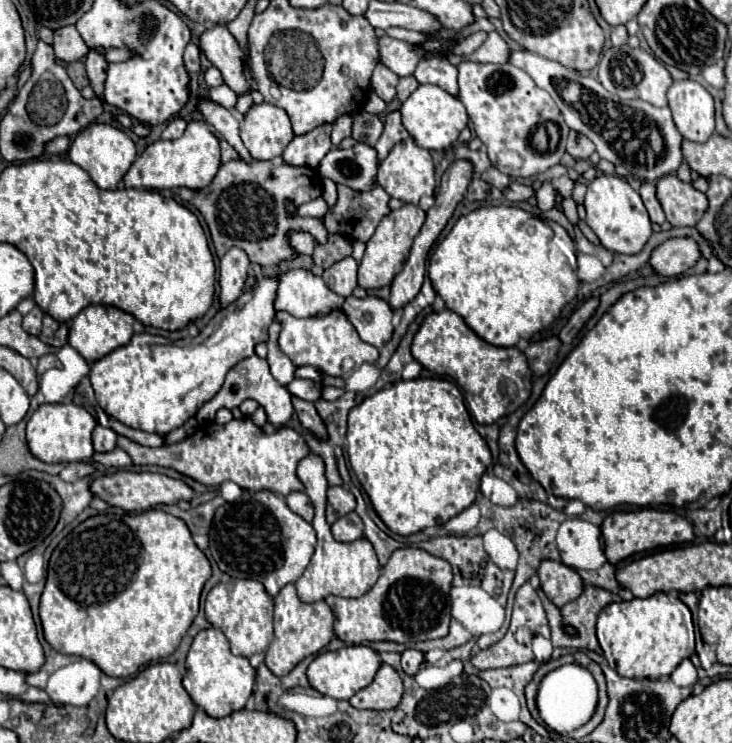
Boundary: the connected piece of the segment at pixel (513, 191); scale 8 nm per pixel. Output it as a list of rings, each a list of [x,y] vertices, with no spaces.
[[[511,182],[505,190],[503,190],[503,196],[511,202],[521,202],[521,200],[527,200],[529,196],[533,196],[533,188],[531,186],[525,186],[525,184],[519,184],[519,182]]]

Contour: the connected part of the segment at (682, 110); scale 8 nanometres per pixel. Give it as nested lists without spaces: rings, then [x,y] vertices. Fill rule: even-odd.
[[[679,80],[667,90],[667,100],[681,136],[691,142],[707,142],[715,132],[713,96],[695,80]]]

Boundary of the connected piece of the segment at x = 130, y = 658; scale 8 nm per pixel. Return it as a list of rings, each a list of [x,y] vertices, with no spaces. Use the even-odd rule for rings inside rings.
[[[149,510],[149,512],[141,512],[141,514],[97,514],[97,516],[81,522],[75,530],[71,530],[57,544],[57,548],[51,554],[47,584],[45,584],[45,590],[41,594],[41,606],[39,606],[39,616],[41,616],[45,640],[61,654],[75,654],[81,658],[89,658],[91,662],[97,662],[97,666],[107,676],[119,676],[119,678],[133,676],[149,662],[167,658],[177,650],[181,638],[185,636],[187,628],[193,624],[193,620],[197,616],[199,596],[201,596],[201,590],[203,590],[205,582],[209,580],[209,576],[211,576],[211,564],[209,564],[207,556],[195,546],[191,534],[189,534],[189,528],[185,526],[185,522],[181,522],[181,518],[175,518],[163,510]]]

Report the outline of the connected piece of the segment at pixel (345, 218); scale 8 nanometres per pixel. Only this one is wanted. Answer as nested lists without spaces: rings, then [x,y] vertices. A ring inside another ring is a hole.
[[[347,186],[337,188],[339,200],[325,214],[325,228],[329,232],[339,232],[353,240],[367,242],[373,236],[381,218],[391,212],[387,206],[387,202],[391,200],[389,194],[379,186],[369,192],[355,192]]]

